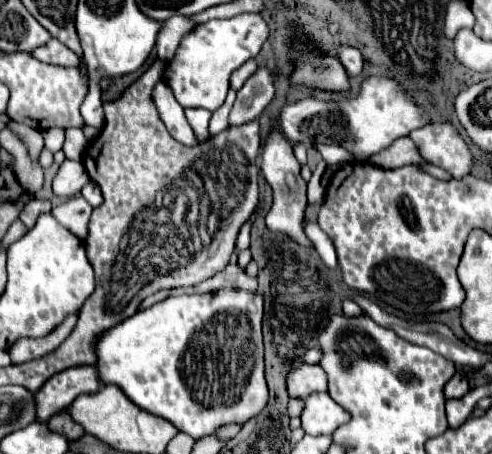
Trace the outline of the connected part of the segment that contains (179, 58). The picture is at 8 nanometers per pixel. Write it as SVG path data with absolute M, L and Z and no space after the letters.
M235 16L201 24L183 36L173 60L165 68L163 80L183 108L207 108L213 112L225 102L231 72L257 56L267 38L269 28L261 26L261 16Z

